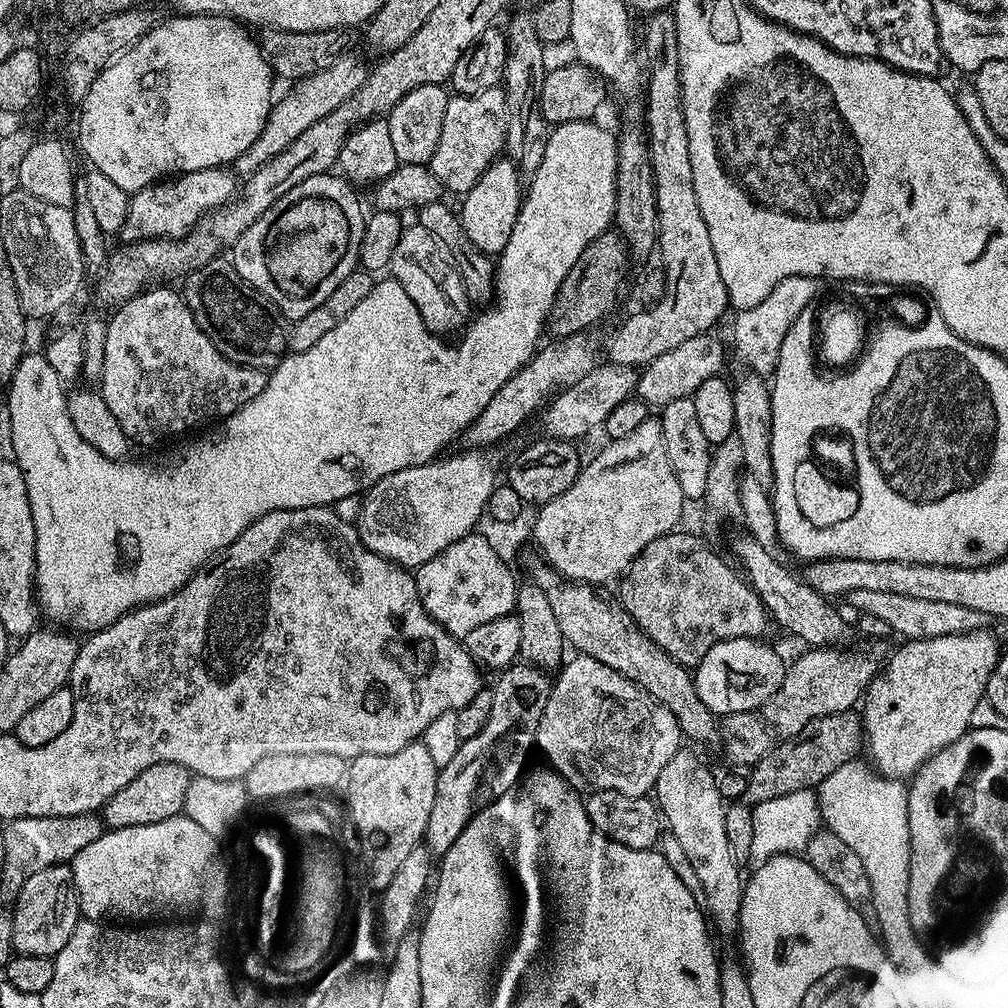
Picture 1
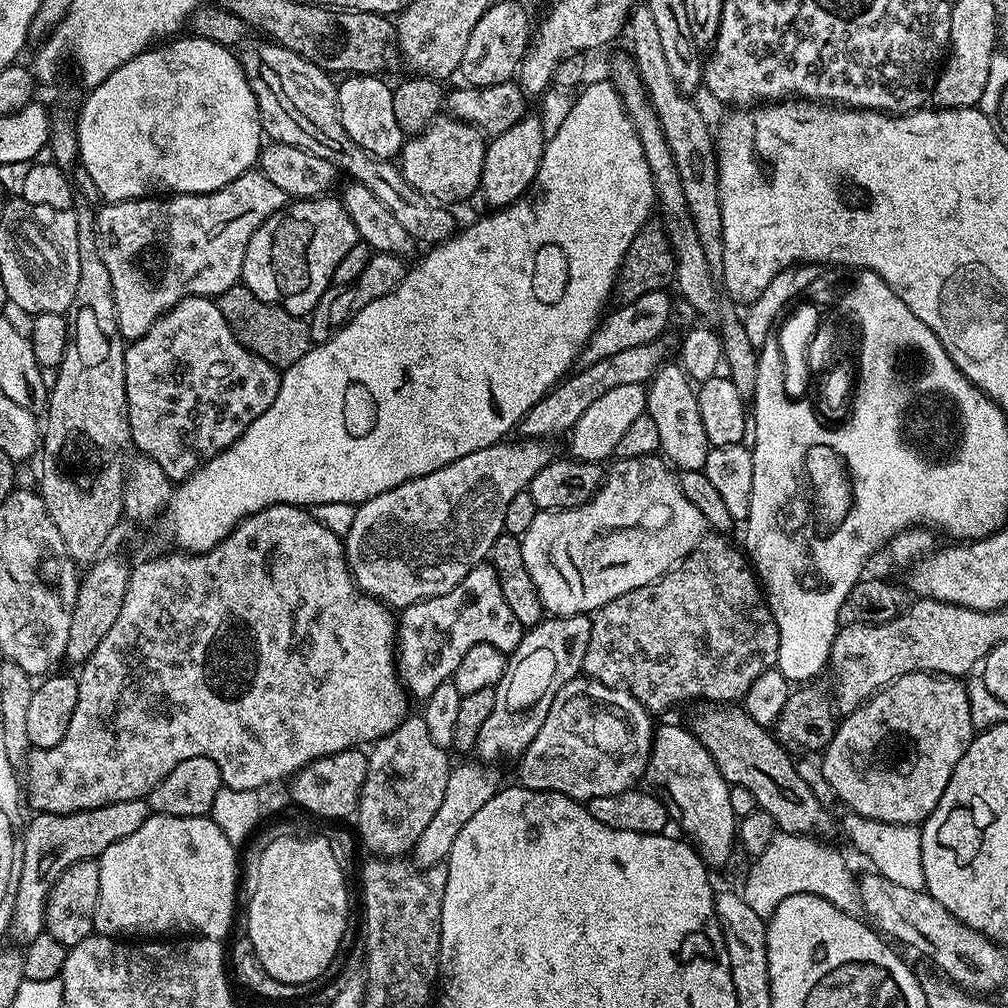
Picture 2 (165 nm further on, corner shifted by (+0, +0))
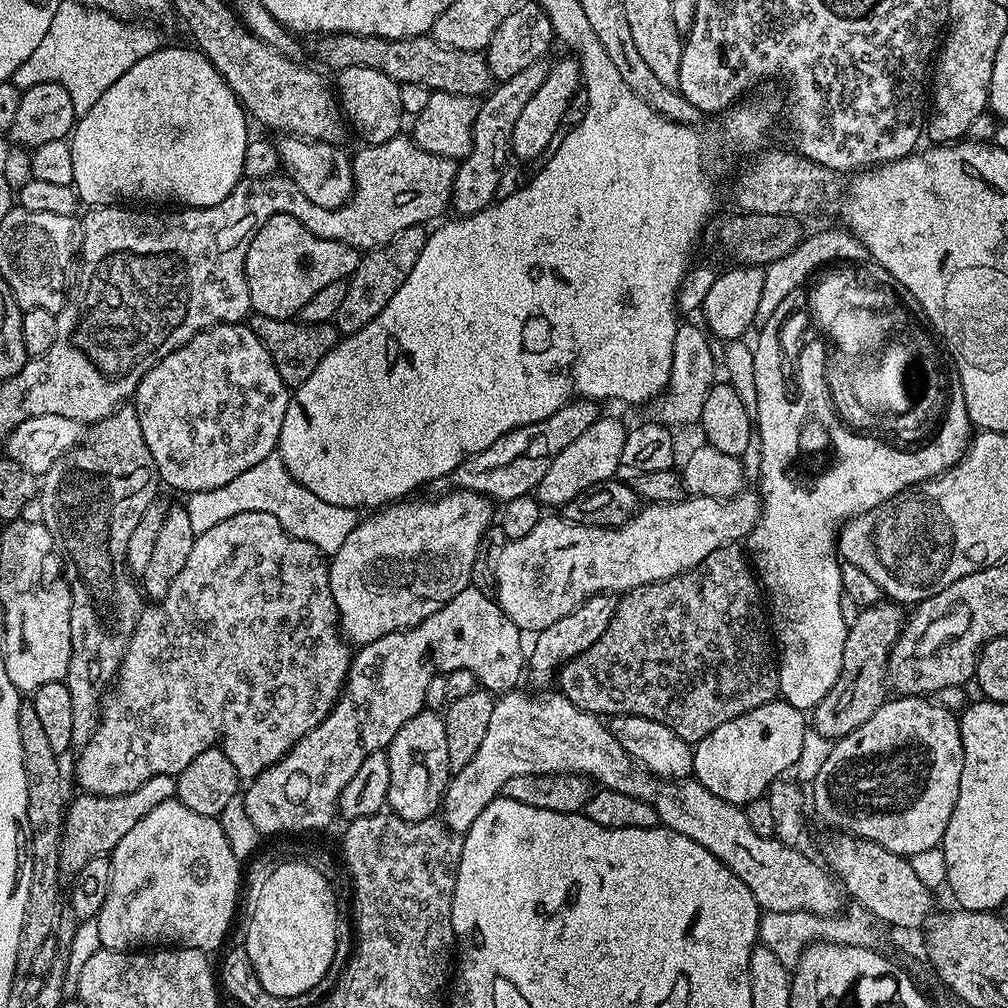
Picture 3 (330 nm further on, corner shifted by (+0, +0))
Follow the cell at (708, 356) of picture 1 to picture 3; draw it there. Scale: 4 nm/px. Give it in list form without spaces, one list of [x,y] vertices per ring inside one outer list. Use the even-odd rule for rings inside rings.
[[[608,414],[601,415],[599,420],[586,426],[585,432],[580,437],[574,438],[574,442],[570,442],[570,446],[566,446],[566,450],[562,450],[562,454],[554,458],[554,462],[550,462],[550,470],[546,470],[542,482],[534,493],[536,499],[545,509],[560,510],[565,504],[578,498],[578,494],[596,487],[603,480],[613,479],[619,473],[616,471],[621,471],[622,468],[620,459],[622,446],[626,446],[627,433],[628,428],[622,421],[615,420]]]

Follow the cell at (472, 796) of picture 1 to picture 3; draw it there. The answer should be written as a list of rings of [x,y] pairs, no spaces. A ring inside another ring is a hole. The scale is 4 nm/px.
[[[599,592],[588,596],[580,603],[579,608],[566,614],[566,618],[558,618],[554,626],[546,626],[546,630],[535,633],[533,644],[530,644],[530,651],[526,656],[526,680],[533,684],[531,687],[536,690],[544,690],[548,684],[557,679],[559,670],[563,664],[574,659],[582,650],[590,650],[602,634],[606,634],[606,626],[610,626],[610,618],[616,613],[617,597],[610,592]]]

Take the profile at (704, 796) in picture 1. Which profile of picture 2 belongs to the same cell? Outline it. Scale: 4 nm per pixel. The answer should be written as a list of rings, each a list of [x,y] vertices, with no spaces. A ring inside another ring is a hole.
[[[664,724],[655,729],[646,780],[662,793],[672,811],[671,823],[685,832],[683,835],[695,845],[705,864],[724,864],[731,858],[732,847],[738,844],[738,817],[730,810],[730,785],[706,746],[685,725]]]

